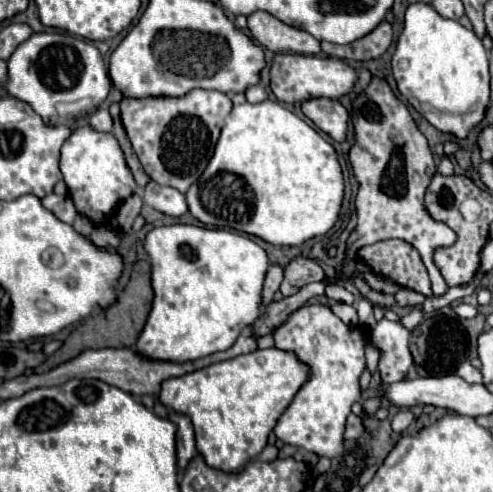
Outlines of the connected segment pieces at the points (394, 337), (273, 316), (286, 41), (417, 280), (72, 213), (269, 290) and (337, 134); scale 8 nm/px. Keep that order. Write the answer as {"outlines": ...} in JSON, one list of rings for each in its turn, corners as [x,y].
{"outlines":[[[[381,319],[377,327],[371,331],[371,339],[381,351],[379,373],[385,383],[395,383],[409,375],[409,367],[413,363],[409,351],[409,337],[409,329],[389,319]]],[[[311,283],[311,285],[305,285],[299,293],[271,303],[269,309],[265,311],[265,315],[257,321],[259,327],[255,329],[255,335],[267,335],[267,333],[271,333],[275,327],[279,327],[289,317],[289,313],[293,313],[295,309],[299,309],[301,305],[305,305],[305,301],[311,295],[323,293],[323,289],[325,289],[325,283]]],[[[257,11],[249,15],[249,31],[257,39],[259,45],[267,47],[273,53],[301,53],[301,55],[317,55],[321,53],[319,41],[291,25],[281,23],[269,13]]],[[[387,239],[357,251],[357,259],[375,275],[427,297],[427,271],[413,247],[401,239]]],[[[49,193],[49,195],[45,195],[41,201],[43,201],[43,205],[45,205],[57,219],[61,219],[63,223],[69,223],[69,225],[71,225],[71,223],[75,221],[77,209],[75,209],[71,197]]],[[[273,263],[269,267],[269,271],[267,271],[265,285],[263,285],[263,305],[267,305],[267,303],[273,301],[273,295],[275,295],[275,291],[279,291],[281,281],[283,281],[283,267]]],[[[317,97],[317,99],[309,99],[301,103],[301,111],[305,113],[305,117],[309,117],[323,133],[327,133],[329,137],[333,137],[335,141],[343,141],[345,133],[347,133],[347,119],[349,113],[347,109],[333,99],[325,99],[325,97]]]]}

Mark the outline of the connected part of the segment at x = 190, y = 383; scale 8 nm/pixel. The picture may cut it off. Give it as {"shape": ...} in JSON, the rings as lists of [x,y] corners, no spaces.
{"shape":[[[271,347],[165,379],[159,401],[167,409],[187,415],[193,421],[197,451],[209,467],[223,473],[237,473],[243,465],[259,457],[279,415],[287,409],[307,377],[309,369],[305,369],[293,353]]]}

